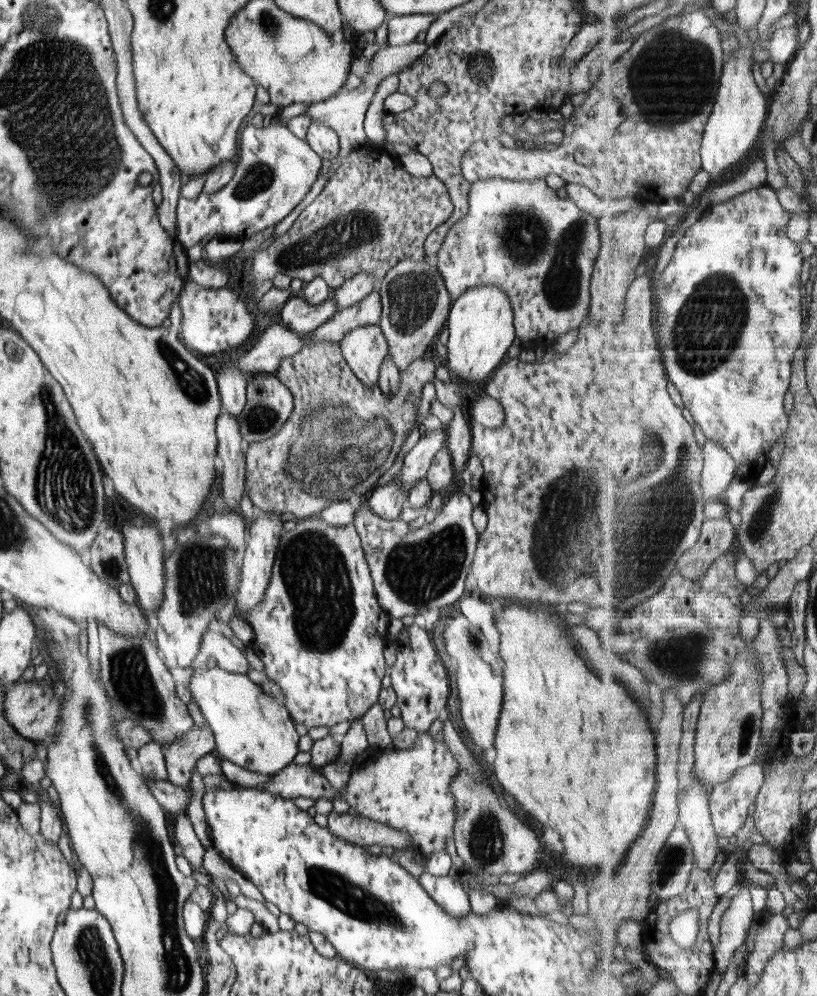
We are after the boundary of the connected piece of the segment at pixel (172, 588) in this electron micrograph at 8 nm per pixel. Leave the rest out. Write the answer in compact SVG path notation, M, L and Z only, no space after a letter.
M197 531L192 543L176 543L173 554L165 560L164 579L166 579L164 601L156 614L158 624L153 629L153 639L166 669L190 667L200 652L200 641L202 641L204 631L210 628L210 624L216 620L220 609L226 605L228 598L232 597L237 589L236 585L239 585L240 574L234 561L234 551L227 546L224 538L214 534L203 536Z

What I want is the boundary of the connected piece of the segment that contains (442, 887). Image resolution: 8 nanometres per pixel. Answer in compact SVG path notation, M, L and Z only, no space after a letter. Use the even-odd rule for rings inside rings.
M426 870L418 878L428 896L450 916L466 916L471 911L469 893L464 891L462 883L452 874L432 876Z

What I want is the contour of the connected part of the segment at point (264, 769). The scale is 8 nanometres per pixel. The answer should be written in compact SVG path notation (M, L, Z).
M204 665L190 677L193 701L199 706L205 722L215 738L215 750L220 759L230 760L250 772L275 775L293 762L298 754L296 725L281 700L276 700L254 684L246 674L237 674Z

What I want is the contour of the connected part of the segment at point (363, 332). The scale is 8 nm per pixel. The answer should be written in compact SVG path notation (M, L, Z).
M358 326L346 333L338 345L344 360L360 381L368 387L378 385L382 360L392 359L382 330L378 326Z

